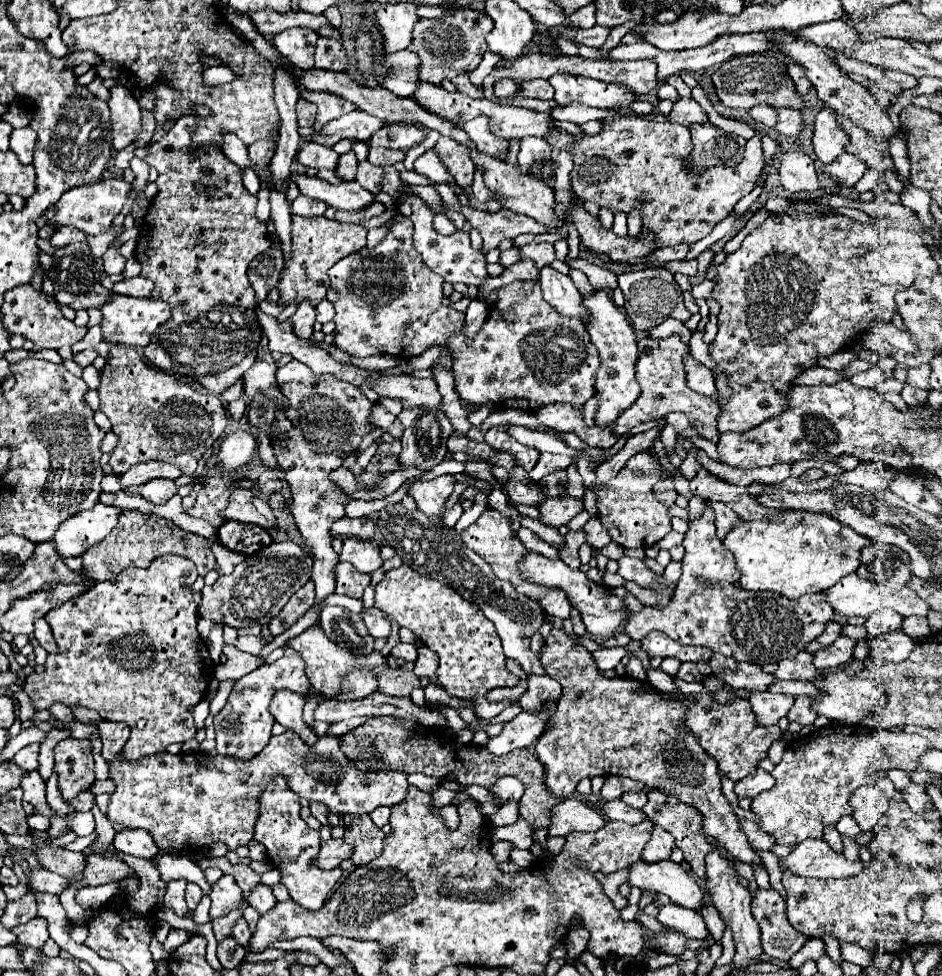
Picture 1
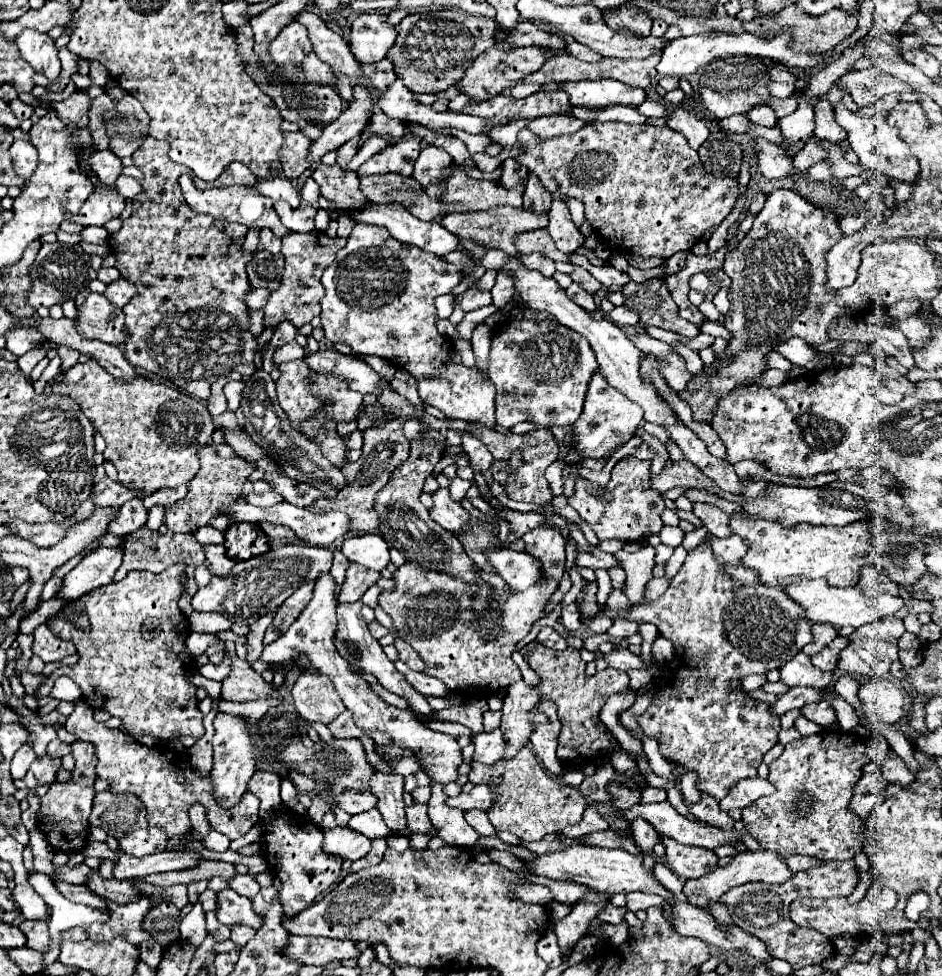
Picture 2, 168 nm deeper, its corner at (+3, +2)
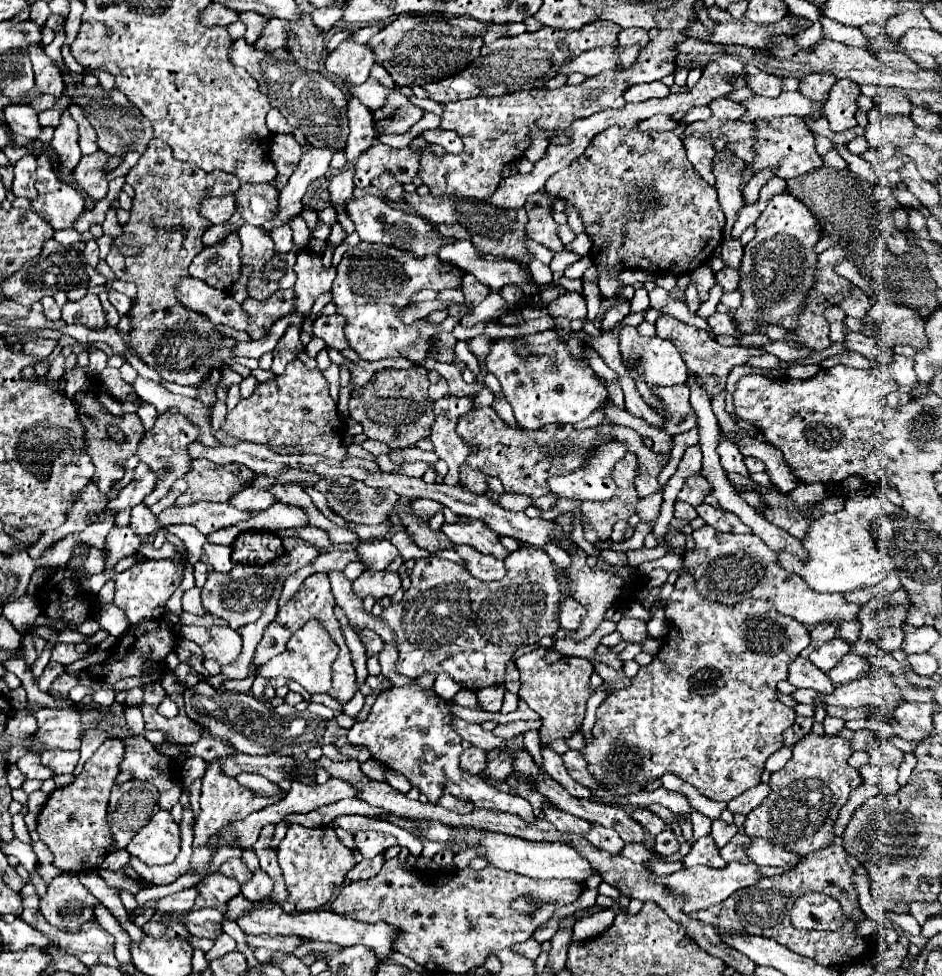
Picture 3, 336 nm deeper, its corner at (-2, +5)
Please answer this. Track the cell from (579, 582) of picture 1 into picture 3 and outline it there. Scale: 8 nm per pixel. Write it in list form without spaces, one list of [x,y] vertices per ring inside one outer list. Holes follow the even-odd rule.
[[[458,546],[456,552],[462,556],[462,560],[466,562],[466,568],[470,570],[470,574],[474,578],[480,580],[500,580],[506,576],[506,564],[504,560],[498,560],[490,554],[482,554],[472,546]]]

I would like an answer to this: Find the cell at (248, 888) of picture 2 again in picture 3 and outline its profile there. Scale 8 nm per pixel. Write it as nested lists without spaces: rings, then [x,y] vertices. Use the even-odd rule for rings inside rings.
[[[230,858],[220,866],[220,872],[228,878],[236,878],[240,884],[248,882],[252,878],[252,872],[246,868],[246,864],[240,858]]]

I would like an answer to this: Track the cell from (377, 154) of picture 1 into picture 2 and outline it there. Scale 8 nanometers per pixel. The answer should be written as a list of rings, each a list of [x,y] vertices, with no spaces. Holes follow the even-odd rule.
[[[401,139],[397,143],[391,143],[383,151],[375,153],[367,163],[361,165],[357,171],[357,177],[367,175],[383,175],[383,173],[399,173],[405,177],[413,175],[413,163],[419,157],[419,139]]]

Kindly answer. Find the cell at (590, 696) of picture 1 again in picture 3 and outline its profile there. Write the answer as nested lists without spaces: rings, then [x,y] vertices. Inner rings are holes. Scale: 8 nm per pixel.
[[[538,648],[530,654],[524,654],[518,658],[516,666],[520,670],[520,692],[518,696],[542,718],[542,728],[540,728],[540,740],[542,742],[552,742],[556,738],[572,738],[584,720],[586,712],[586,702],[594,694],[594,686],[590,686],[590,674],[594,672],[592,664],[584,658],[578,656],[562,656],[554,664],[546,664],[546,648]]]

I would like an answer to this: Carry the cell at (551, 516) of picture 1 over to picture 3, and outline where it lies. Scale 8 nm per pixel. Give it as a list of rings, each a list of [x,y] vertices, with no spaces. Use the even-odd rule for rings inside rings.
[[[520,546],[518,550],[506,556],[506,568],[506,578],[498,582],[482,582],[468,574],[466,568],[456,562],[438,556],[416,560],[410,572],[412,586],[404,592],[404,598],[398,604],[390,604],[382,612],[382,618],[390,624],[398,640],[400,658],[396,662],[396,672],[408,678],[418,678],[430,672],[446,672],[454,682],[462,684],[462,688],[468,690],[504,684],[506,664],[512,652],[520,646],[534,644],[544,636],[552,636],[560,628],[558,610],[564,598],[566,582],[564,568],[556,566],[554,560],[542,548]]]

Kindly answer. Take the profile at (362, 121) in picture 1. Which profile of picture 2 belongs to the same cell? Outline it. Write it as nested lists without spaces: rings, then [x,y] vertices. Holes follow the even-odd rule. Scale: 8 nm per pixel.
[[[299,131],[299,133],[285,133],[285,143],[281,145],[281,157],[279,161],[283,163],[283,175],[287,179],[297,179],[305,169],[305,153],[309,151],[311,141]]]

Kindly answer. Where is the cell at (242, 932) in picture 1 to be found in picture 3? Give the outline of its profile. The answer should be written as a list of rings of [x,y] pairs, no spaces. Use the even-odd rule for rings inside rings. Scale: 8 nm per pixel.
[[[202,908],[188,912],[182,922],[192,936],[216,940],[222,934],[222,912],[216,908]]]

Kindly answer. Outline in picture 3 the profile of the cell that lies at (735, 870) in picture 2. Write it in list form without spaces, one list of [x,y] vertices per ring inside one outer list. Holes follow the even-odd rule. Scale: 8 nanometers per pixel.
[[[728,862],[726,868],[720,868],[720,870],[714,870],[714,868],[706,868],[706,866],[694,866],[694,868],[682,868],[666,878],[652,878],[660,884],[664,884],[668,890],[672,890],[672,894],[684,894],[686,896],[686,904],[684,904],[684,912],[690,914],[690,912],[696,912],[696,910],[706,910],[722,900],[726,900],[730,894],[734,894],[736,890],[740,888],[746,888],[746,886],[752,886],[756,884],[762,874],[758,872],[760,868],[754,864],[754,862],[748,862],[748,864],[742,864],[742,862]]]

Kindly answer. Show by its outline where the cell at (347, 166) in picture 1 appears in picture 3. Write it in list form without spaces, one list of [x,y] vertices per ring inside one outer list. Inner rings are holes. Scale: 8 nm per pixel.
[[[358,98],[348,100],[348,120],[350,120],[350,134],[348,134],[344,154],[348,162],[354,164],[358,156],[372,146],[376,138],[376,130],[374,130],[374,120],[370,110],[362,102],[358,102]]]

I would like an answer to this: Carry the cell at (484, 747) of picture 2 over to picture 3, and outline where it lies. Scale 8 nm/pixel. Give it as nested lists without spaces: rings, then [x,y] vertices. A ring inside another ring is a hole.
[[[470,746],[460,756],[460,766],[470,774],[480,774],[486,768],[486,750],[478,746]]]

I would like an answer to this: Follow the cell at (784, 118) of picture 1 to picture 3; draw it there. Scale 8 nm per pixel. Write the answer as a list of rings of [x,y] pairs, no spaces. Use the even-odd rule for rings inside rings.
[[[718,98],[718,102],[710,104],[710,108],[712,108],[714,116],[728,118],[728,120],[738,120],[744,114],[744,110],[746,110],[744,104],[734,102],[734,100],[728,100],[728,98]]]

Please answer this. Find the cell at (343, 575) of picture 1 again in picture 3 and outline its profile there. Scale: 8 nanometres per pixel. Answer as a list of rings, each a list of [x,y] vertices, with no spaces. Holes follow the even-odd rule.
[[[364,570],[354,580],[352,586],[360,598],[366,598],[368,594],[372,594],[376,600],[380,600],[384,596],[392,596],[402,586],[402,582],[400,582],[400,576],[396,572],[390,572],[390,570],[384,570],[384,572]]]

